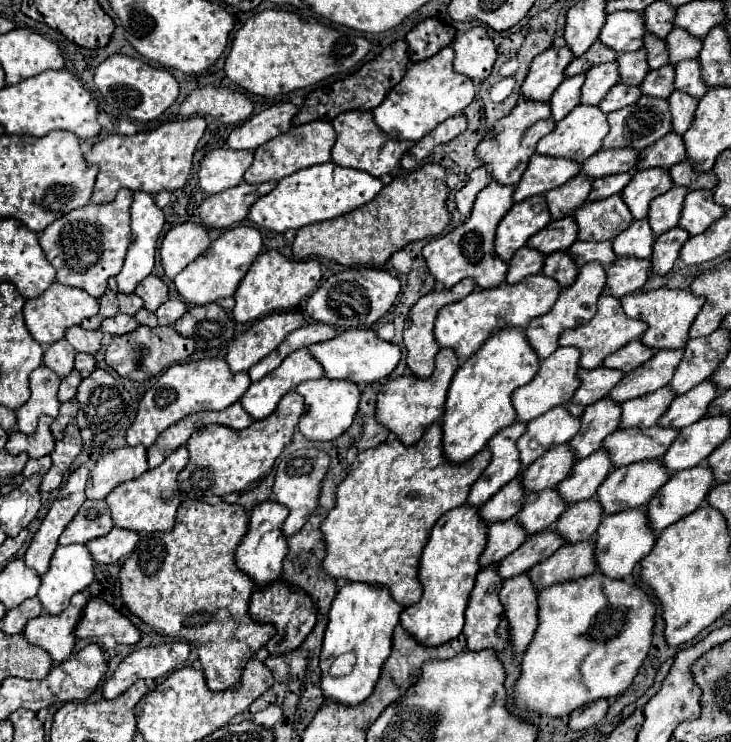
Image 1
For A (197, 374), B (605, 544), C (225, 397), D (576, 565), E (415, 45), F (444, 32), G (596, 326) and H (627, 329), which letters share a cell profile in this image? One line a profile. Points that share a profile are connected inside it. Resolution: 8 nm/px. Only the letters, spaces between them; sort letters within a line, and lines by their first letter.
A C
B
D
E F
G H

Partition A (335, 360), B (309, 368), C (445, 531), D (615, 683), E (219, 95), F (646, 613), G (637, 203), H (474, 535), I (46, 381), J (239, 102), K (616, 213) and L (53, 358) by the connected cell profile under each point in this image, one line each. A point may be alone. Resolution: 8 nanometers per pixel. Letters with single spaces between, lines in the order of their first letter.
A
B
C H
D F
E J
G
I
K
L

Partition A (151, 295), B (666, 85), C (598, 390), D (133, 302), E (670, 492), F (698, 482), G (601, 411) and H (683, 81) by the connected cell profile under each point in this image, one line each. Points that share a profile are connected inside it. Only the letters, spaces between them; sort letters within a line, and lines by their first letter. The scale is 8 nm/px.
A
B
C
D
E F
G
H

